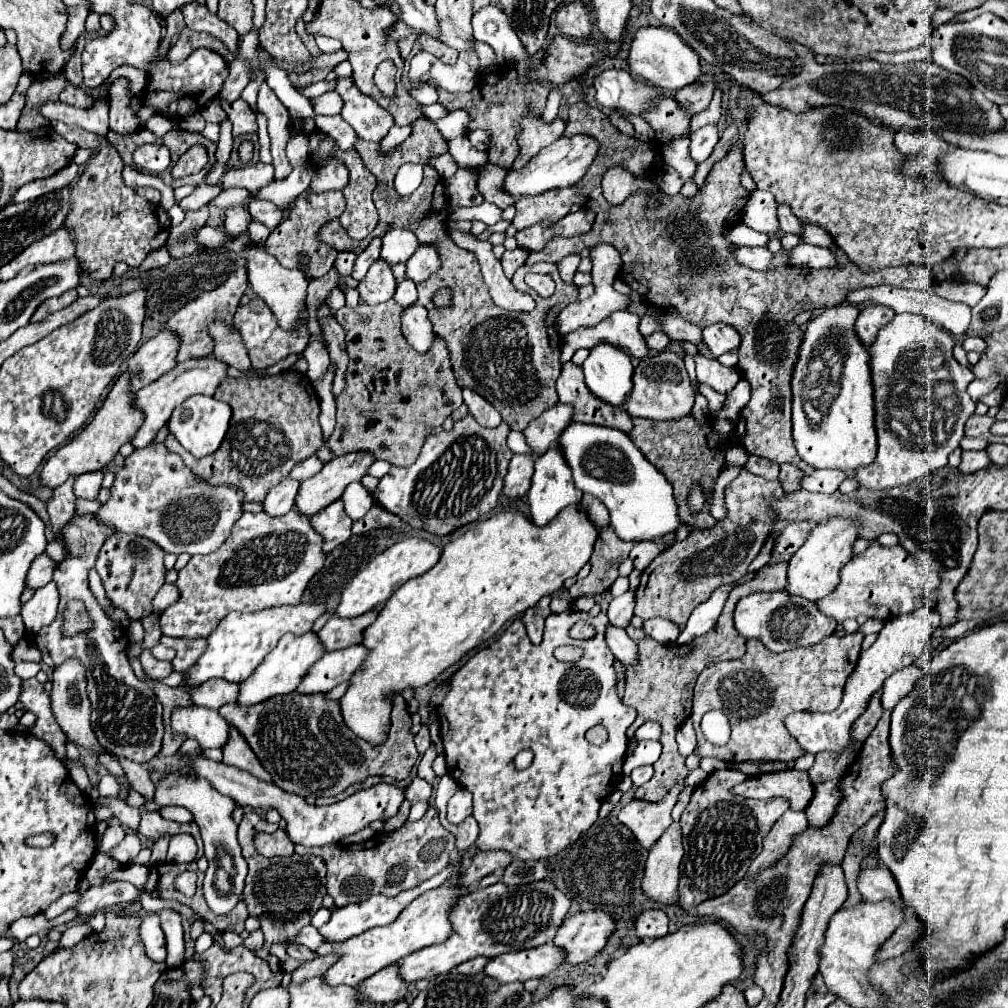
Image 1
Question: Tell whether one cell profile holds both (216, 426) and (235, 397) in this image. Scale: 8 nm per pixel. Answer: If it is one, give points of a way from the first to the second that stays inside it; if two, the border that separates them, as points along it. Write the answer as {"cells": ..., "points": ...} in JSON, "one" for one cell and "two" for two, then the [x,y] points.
{"cells":"two","points":[[210,453],[217,452],[218,447],[222,444],[230,428],[232,418],[232,408],[230,405],[214,399],[214,396]]}

